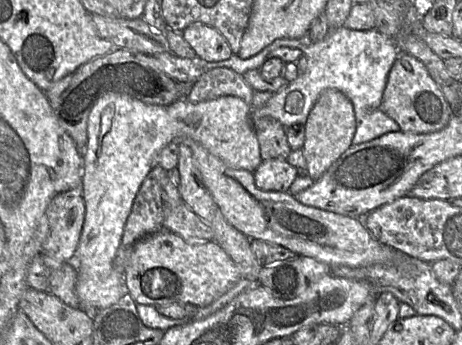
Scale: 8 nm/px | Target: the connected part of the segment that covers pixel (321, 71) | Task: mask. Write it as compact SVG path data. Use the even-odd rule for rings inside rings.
M340 27L335 30L328 31L326 37L314 42L311 40L308 34L299 38L278 38L275 39L268 46L263 48L256 55L241 59L238 54L232 54L228 59L218 62L206 62L196 56L196 62L200 64L205 70L226 67L233 71L244 74L252 69L259 69L268 58L268 55L279 47L297 48L303 52L306 57L305 70L300 72L297 78L287 83L282 89L273 93L272 97L266 102L266 104L259 108L251 108L252 116L264 117L270 116L279 121L284 127L292 126L294 124L305 125L310 110L318 99L319 95L325 89L336 89L344 93L352 102L356 118L356 132L353 137L352 145L358 145L364 142L371 141L386 133L401 131L400 126L390 118L382 109L383 93L387 85L389 73L400 55L400 50L395 43L394 39L386 36L378 31L376 28L372 30L353 30L345 27ZM372 107L375 109L373 113L367 113L367 108Z

